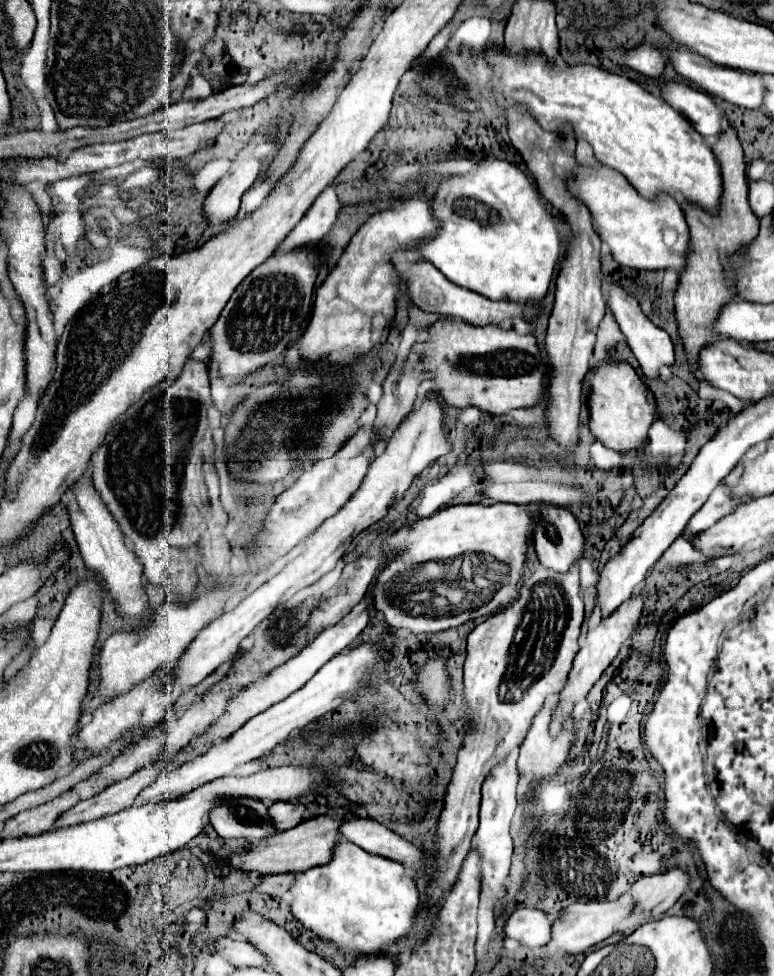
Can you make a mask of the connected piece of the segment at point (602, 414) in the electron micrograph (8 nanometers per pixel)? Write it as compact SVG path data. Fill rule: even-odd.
M602 360L592 368L590 394L588 394L588 410L590 410L590 430L606 448L612 450L632 450L646 444L648 428L656 418L656 402L654 394L644 386L636 370L628 362Z

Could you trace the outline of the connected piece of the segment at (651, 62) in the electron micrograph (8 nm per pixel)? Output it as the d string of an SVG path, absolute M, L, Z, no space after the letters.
M642 44L636 50L632 50L626 56L626 66L650 76L650 78L658 78L666 66L666 58L662 56L662 52L650 44Z

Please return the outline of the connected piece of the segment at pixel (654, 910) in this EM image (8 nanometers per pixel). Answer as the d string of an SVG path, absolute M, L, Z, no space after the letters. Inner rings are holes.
M672 868L664 874L644 876L630 888L634 902L632 914L660 916L676 904L676 900L688 890L688 874L680 868Z

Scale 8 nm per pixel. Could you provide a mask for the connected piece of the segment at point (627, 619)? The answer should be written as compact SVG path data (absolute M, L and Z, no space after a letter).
M640 594L632 596L628 602L624 602L618 610L614 610L608 618L604 618L594 630L588 632L586 636L586 642L584 646L580 648L580 652L576 654L574 658L574 664L572 664L572 670L568 674L568 684L564 686L564 690L560 692L560 702L558 702L558 708L556 708L556 714L552 718L552 734L560 734L560 726L564 726L564 718L572 718L572 710L574 706L586 698L586 694L590 692L590 688L594 686L594 682L602 676L602 672L610 666L610 662L616 658L620 646L632 636L640 616L642 616L642 606L644 606L644 600Z

